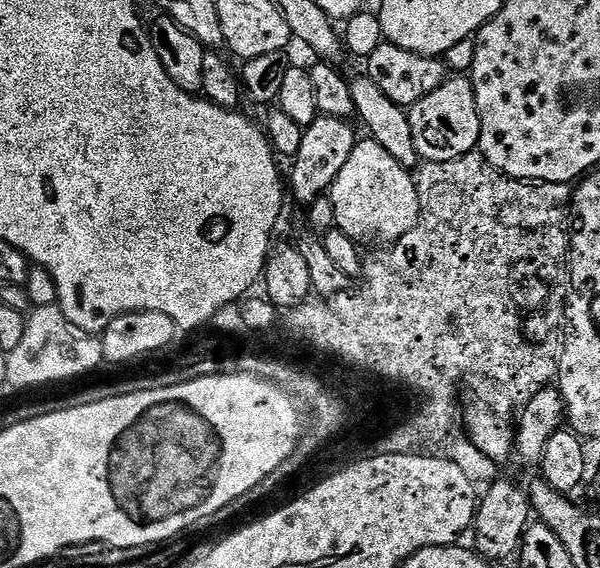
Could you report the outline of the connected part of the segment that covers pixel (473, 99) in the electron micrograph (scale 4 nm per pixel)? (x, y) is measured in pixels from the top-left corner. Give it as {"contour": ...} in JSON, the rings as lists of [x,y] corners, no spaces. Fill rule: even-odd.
{"contour":[[[470,78],[444,79],[440,87],[429,93],[429,97],[423,97],[411,106],[409,125],[413,129],[413,145],[417,145],[420,160],[440,163],[472,154],[481,137],[481,117],[477,113],[477,97]]]}

